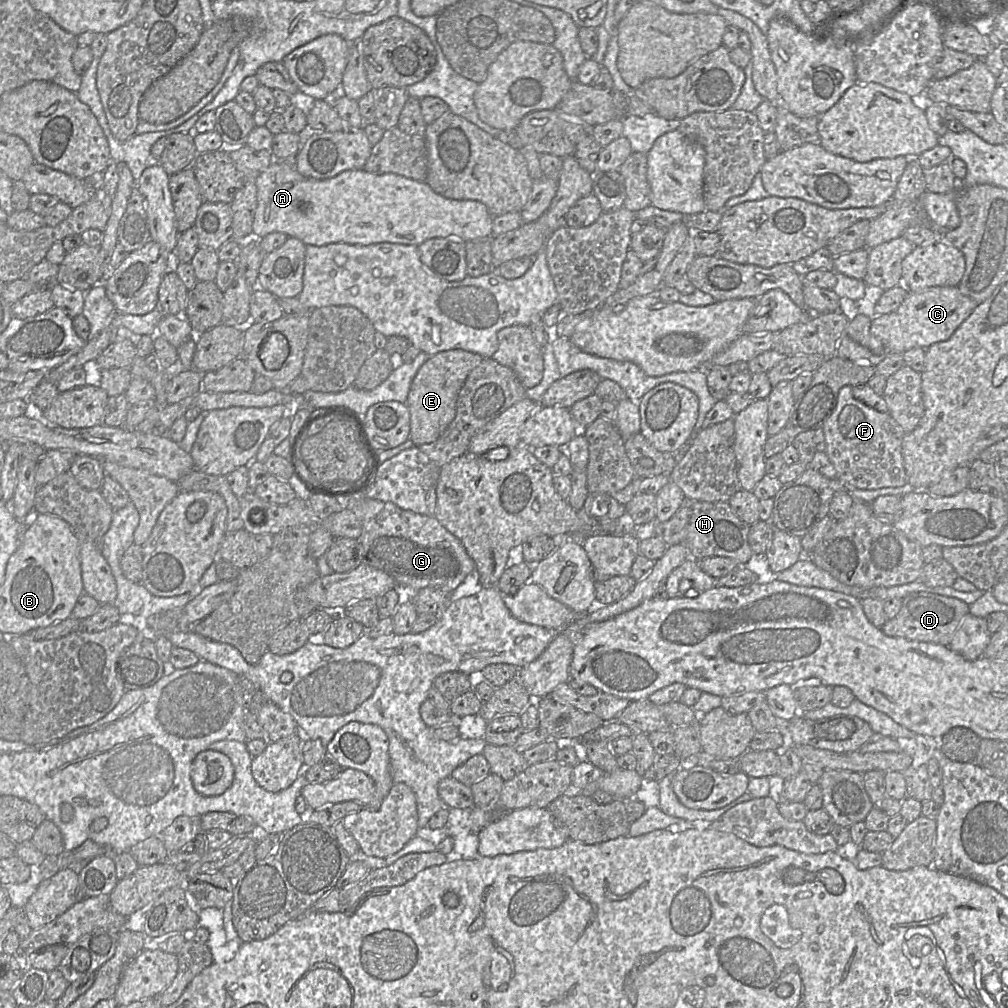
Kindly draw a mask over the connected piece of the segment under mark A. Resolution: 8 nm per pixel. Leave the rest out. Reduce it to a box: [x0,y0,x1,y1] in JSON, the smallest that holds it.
[252,160,493,246]

